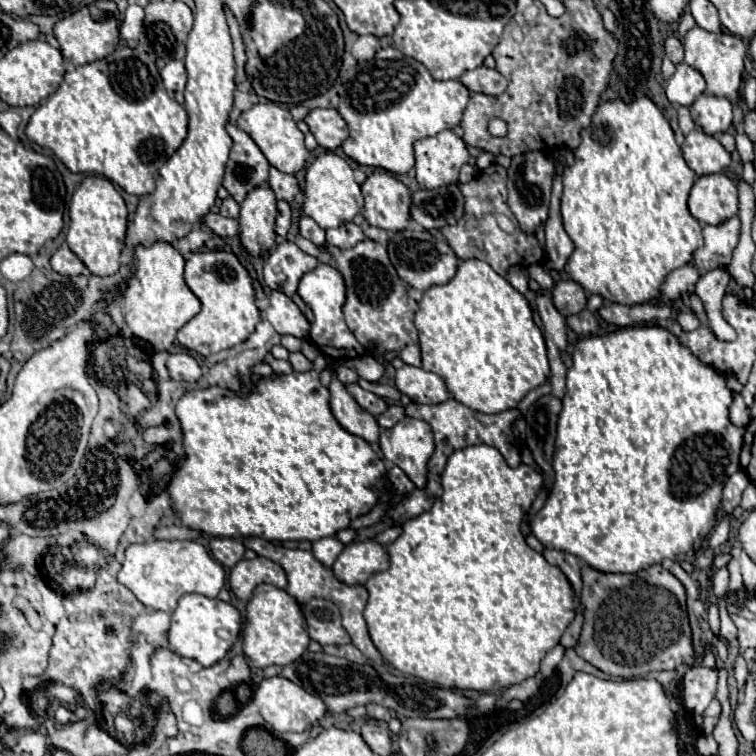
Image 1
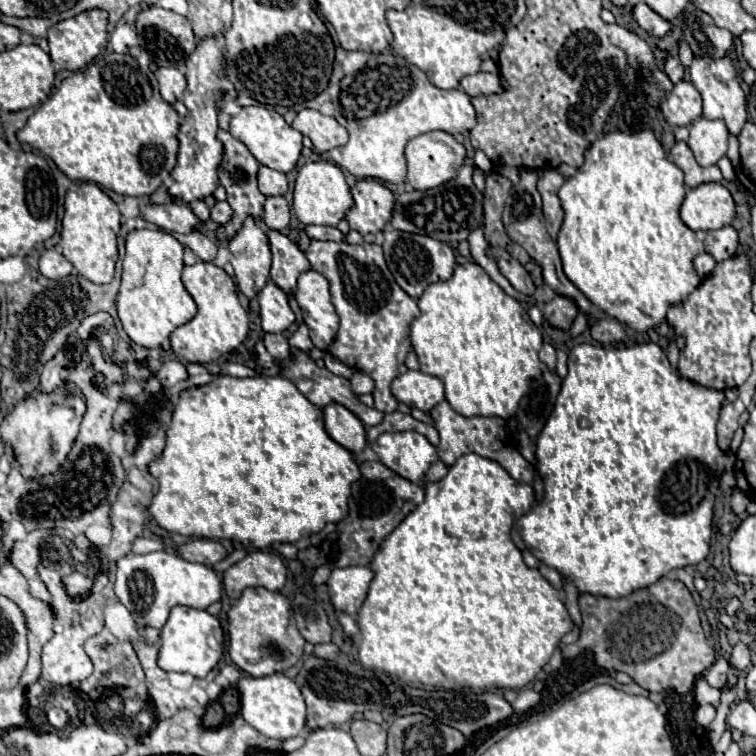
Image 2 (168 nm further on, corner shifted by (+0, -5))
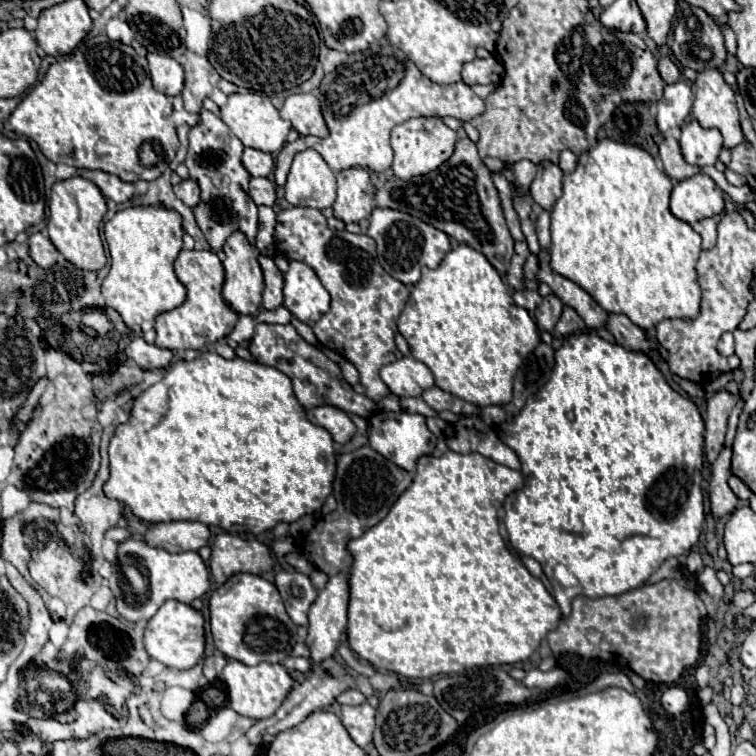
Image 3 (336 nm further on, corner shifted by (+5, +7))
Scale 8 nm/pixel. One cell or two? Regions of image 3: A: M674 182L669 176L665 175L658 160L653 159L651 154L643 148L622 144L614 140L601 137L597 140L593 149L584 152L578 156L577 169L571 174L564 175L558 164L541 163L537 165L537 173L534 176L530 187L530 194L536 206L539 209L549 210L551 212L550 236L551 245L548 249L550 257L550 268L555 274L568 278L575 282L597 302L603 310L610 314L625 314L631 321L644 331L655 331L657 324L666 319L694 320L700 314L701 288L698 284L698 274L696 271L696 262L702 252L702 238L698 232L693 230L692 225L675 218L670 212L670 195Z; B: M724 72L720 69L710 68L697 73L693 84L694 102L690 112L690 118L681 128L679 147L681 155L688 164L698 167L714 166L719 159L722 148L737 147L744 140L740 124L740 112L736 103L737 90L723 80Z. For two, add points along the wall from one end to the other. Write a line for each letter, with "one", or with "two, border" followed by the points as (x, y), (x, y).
A: two, border (563, 174), (561, 194), (552, 205), (552, 209)
B: two, border (690, 118), (693, 118), (703, 127), (714, 128), (722, 138), (723, 147)

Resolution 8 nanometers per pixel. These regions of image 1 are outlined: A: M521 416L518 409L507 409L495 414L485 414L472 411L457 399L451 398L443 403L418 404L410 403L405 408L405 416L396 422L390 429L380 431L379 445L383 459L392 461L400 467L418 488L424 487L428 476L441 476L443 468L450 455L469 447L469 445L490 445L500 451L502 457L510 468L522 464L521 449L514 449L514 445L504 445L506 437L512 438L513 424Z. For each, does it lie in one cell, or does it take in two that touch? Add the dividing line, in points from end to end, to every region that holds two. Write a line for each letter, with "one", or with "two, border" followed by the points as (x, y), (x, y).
A: two, border (405, 415), (424, 420), (433, 434), (434, 451), (426, 465), (428, 475)

